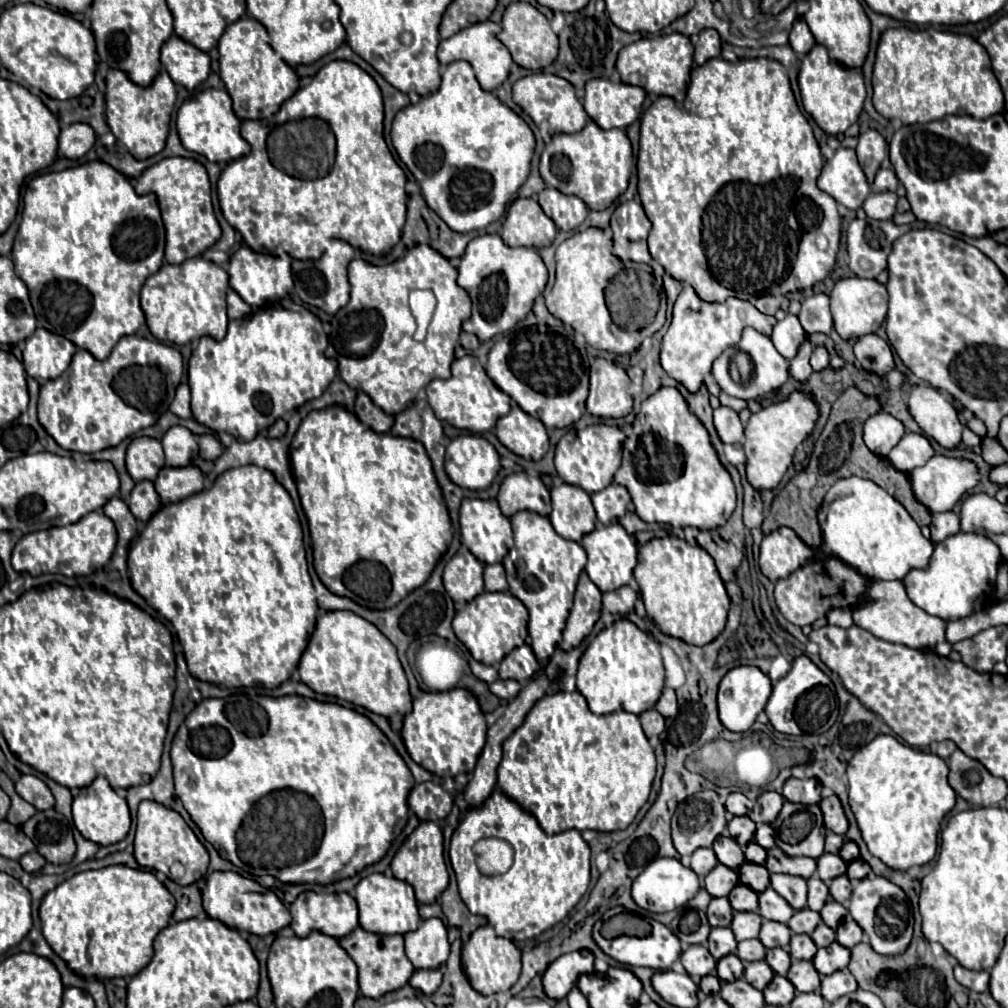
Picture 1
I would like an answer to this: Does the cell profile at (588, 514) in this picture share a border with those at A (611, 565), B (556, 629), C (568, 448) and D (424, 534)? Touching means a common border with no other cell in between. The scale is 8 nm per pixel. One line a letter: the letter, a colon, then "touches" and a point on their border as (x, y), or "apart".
A: touches (588, 531)
B: touches (559, 533)
C: touches (576, 485)
D: apart

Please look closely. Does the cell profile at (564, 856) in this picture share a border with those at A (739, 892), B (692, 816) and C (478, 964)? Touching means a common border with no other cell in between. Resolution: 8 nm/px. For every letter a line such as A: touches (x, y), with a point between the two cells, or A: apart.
A: apart
B: apart
C: touches (497, 933)

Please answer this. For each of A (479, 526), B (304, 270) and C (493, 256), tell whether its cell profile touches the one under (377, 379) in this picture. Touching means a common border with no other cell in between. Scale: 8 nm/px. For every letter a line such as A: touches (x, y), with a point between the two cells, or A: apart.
A: apart
B: touches (349, 285)
C: touches (467, 293)

